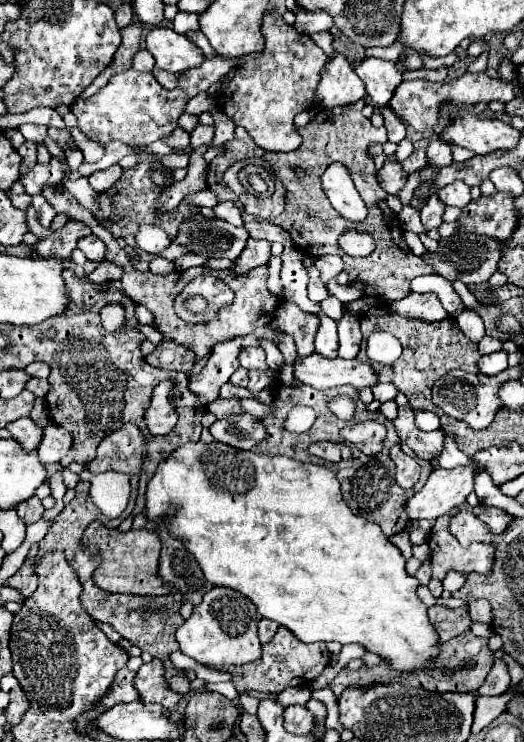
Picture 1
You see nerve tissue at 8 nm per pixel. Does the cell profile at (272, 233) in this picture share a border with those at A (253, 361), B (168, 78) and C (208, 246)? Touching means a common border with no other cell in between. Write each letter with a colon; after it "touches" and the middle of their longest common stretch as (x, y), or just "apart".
A: apart
B: apart
C: touches (246, 231)

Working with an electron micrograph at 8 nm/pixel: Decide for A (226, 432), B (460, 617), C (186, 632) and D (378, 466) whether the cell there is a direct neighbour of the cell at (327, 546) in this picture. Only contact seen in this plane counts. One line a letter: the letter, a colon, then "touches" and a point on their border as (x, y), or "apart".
A: touches (232, 445)
B: touches (432, 625)
C: touches (240, 593)
D: touches (350, 507)

